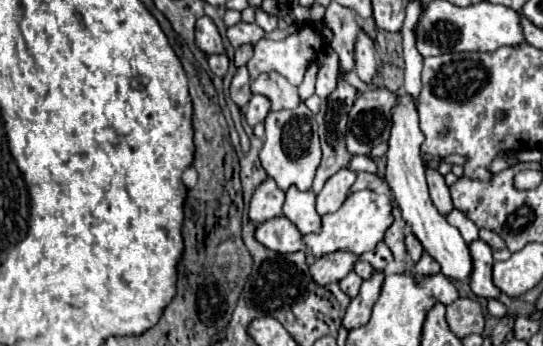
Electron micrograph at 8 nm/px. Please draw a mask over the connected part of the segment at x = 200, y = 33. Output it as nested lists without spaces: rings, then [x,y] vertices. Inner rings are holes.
[[[198,18],[196,22],[196,46],[204,52],[204,54],[222,54],[224,46],[222,46],[222,38],[218,34],[218,28],[214,26],[212,18]]]

